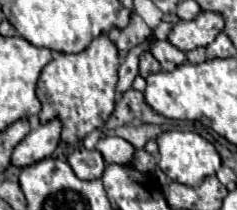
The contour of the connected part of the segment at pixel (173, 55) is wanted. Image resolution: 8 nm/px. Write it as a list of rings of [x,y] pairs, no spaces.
[[[163,40],[163,42],[153,42],[153,44],[151,44],[151,54],[157,58],[157,62],[161,64],[161,68],[163,68],[165,72],[175,70],[177,66],[181,66],[181,64],[187,62],[185,54],[183,54],[181,50],[175,50],[175,46],[171,46],[167,40]]]

